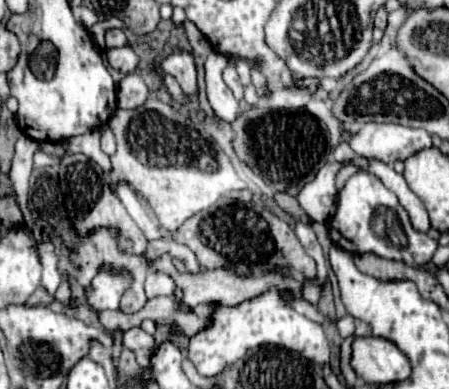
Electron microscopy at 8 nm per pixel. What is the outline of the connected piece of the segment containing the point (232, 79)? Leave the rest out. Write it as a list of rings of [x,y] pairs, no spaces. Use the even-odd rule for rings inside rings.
[[[229,64],[229,66],[225,68],[225,72],[223,72],[223,80],[225,80],[225,84],[233,90],[235,98],[241,100],[241,98],[243,98],[243,86],[241,86],[241,82],[239,82],[239,76],[237,76],[233,64]]]

